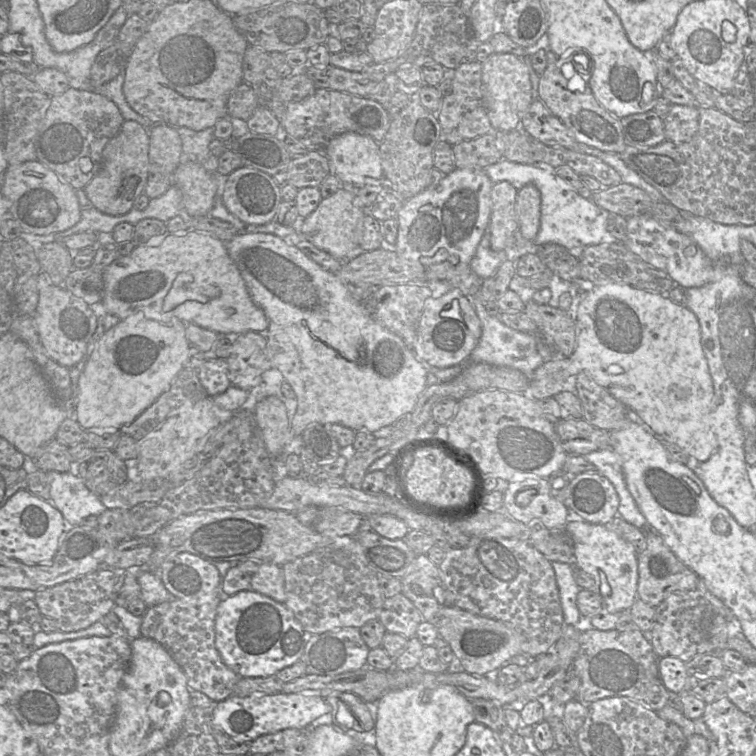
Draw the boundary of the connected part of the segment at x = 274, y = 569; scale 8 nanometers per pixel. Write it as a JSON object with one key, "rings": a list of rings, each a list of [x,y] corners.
{"rings":[[[262,563],[258,571],[251,576],[251,590],[284,604],[285,586],[282,567],[274,563]]]}

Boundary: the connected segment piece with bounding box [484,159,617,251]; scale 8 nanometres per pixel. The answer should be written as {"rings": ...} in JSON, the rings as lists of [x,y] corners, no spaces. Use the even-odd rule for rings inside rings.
{"rings":[[[507,159],[489,165],[484,172],[492,183],[507,181],[517,190],[533,184],[541,194],[540,227],[534,243],[555,243],[576,251],[589,245],[617,241],[607,230],[610,212],[596,205],[591,199],[582,197],[575,188],[560,178],[551,167],[541,164],[522,164]]]}

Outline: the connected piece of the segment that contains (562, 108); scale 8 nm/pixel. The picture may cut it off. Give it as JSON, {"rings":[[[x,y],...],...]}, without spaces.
{"rings":[[[565,53],[559,56],[554,65],[547,66],[540,76],[539,99],[571,130],[578,143],[619,154],[626,146],[621,121],[596,100],[589,80],[585,80],[576,69],[575,54]]]}

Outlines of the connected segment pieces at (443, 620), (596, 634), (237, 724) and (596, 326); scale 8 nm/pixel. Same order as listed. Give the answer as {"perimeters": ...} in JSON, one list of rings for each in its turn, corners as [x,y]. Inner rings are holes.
{"perimeters":[[[[443,605],[434,617],[439,636],[447,641],[465,670],[485,676],[506,661],[522,653],[524,635],[506,622],[487,618],[451,605]]],[[[633,622],[607,631],[585,629],[581,635],[580,649],[572,664],[573,671],[580,679],[577,699],[589,705],[604,698],[621,696],[658,712],[667,705],[669,697],[669,691],[660,679],[659,659],[644,632]]],[[[309,693],[258,694],[246,697],[231,695],[214,703],[210,710],[215,725],[239,742],[251,743],[258,737],[285,729],[302,729],[322,715],[331,713],[332,707],[325,698]]],[[[608,283],[582,289],[577,296],[577,304],[573,310],[573,314],[576,326],[576,347],[574,352],[567,358],[555,358],[550,361],[544,361],[529,377],[528,395],[534,400],[554,397],[562,392],[562,386],[567,378],[577,376],[580,372],[585,372],[620,401],[629,411],[634,411],[641,420],[648,424],[664,440],[678,446],[688,456],[694,457],[699,462],[707,461],[718,446],[711,418],[714,387],[707,359],[701,346],[699,321],[693,311],[686,307],[685,304],[678,304],[659,293],[637,289],[625,284]]]]}

